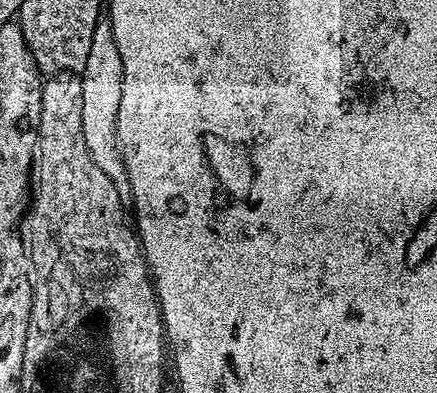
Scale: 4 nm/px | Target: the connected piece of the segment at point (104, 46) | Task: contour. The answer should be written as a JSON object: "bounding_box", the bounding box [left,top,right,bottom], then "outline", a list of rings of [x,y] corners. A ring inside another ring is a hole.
{"bounding_box":[79,16,132,208],"outline":[[[101,16],[93,32],[88,59],[85,68],[79,72],[82,79],[81,122],[86,147],[101,172],[104,172],[118,190],[118,195],[125,208],[132,207],[132,188],[128,174],[124,171],[123,158],[119,154],[116,140],[117,111],[121,104],[121,80],[124,76],[124,65],[121,64],[120,52],[113,38],[110,17]]]}

